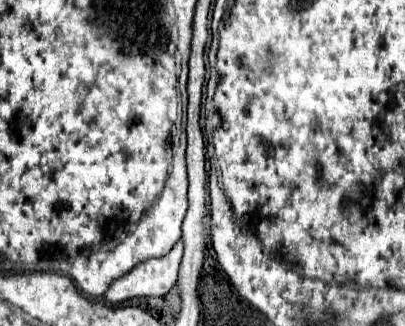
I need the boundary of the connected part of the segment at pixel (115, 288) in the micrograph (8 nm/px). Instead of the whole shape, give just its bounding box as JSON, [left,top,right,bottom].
[104,242,182,304]

